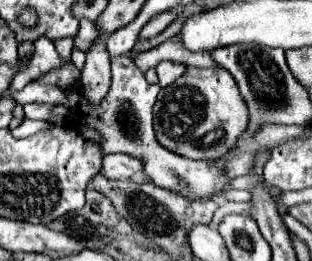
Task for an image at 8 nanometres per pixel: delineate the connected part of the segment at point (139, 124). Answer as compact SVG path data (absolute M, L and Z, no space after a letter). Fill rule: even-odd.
M119 56L117 60L111 60L113 70L113 84L109 90L109 96L105 98L105 104L101 108L89 108L85 106L85 116L91 116L91 128L101 132L105 136L105 142L101 144L103 154L111 152L125 152L129 156L141 156L145 160L145 174L161 188L169 188L175 192L181 192L189 196L189 200L197 198L211 198L217 190L227 188L229 178L223 174L219 166L215 166L213 160L201 162L201 160L181 160L181 156L173 156L173 152L165 152L153 136L153 104L159 94L157 84L149 84L143 76L143 72L129 60L129 56Z

